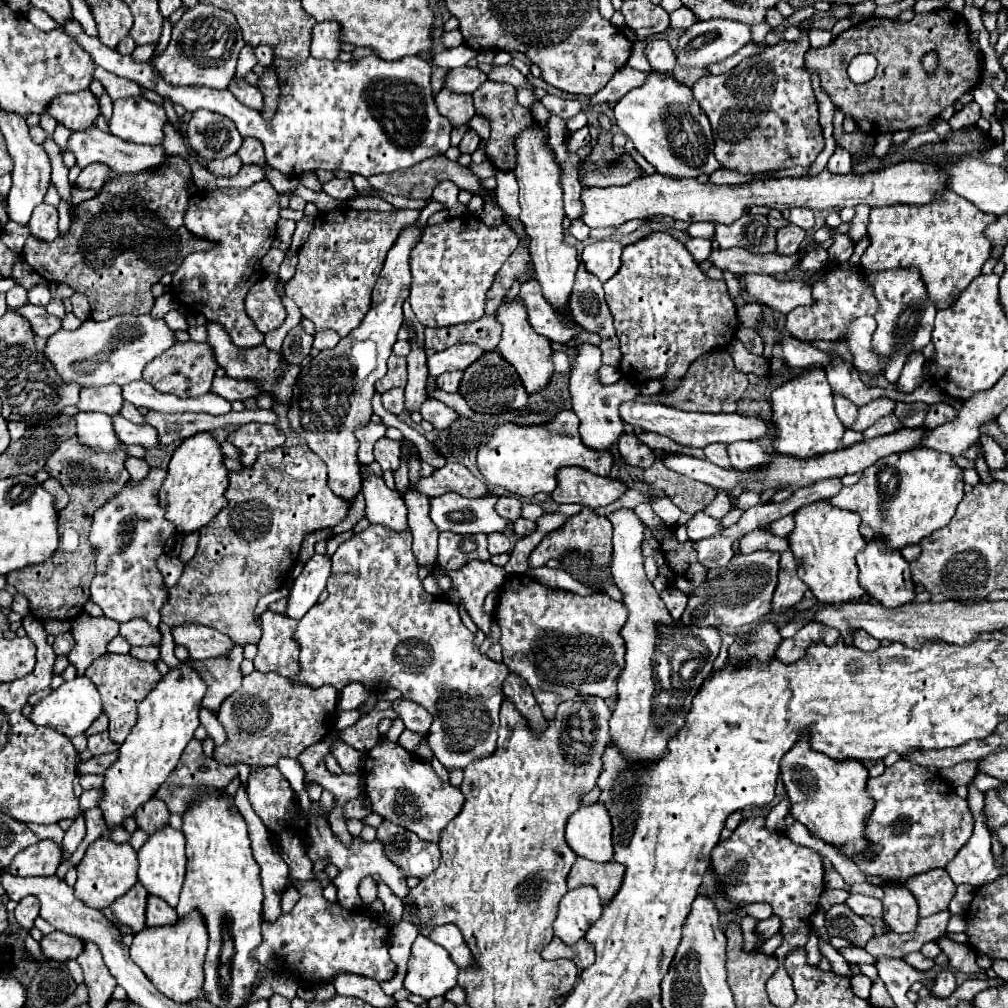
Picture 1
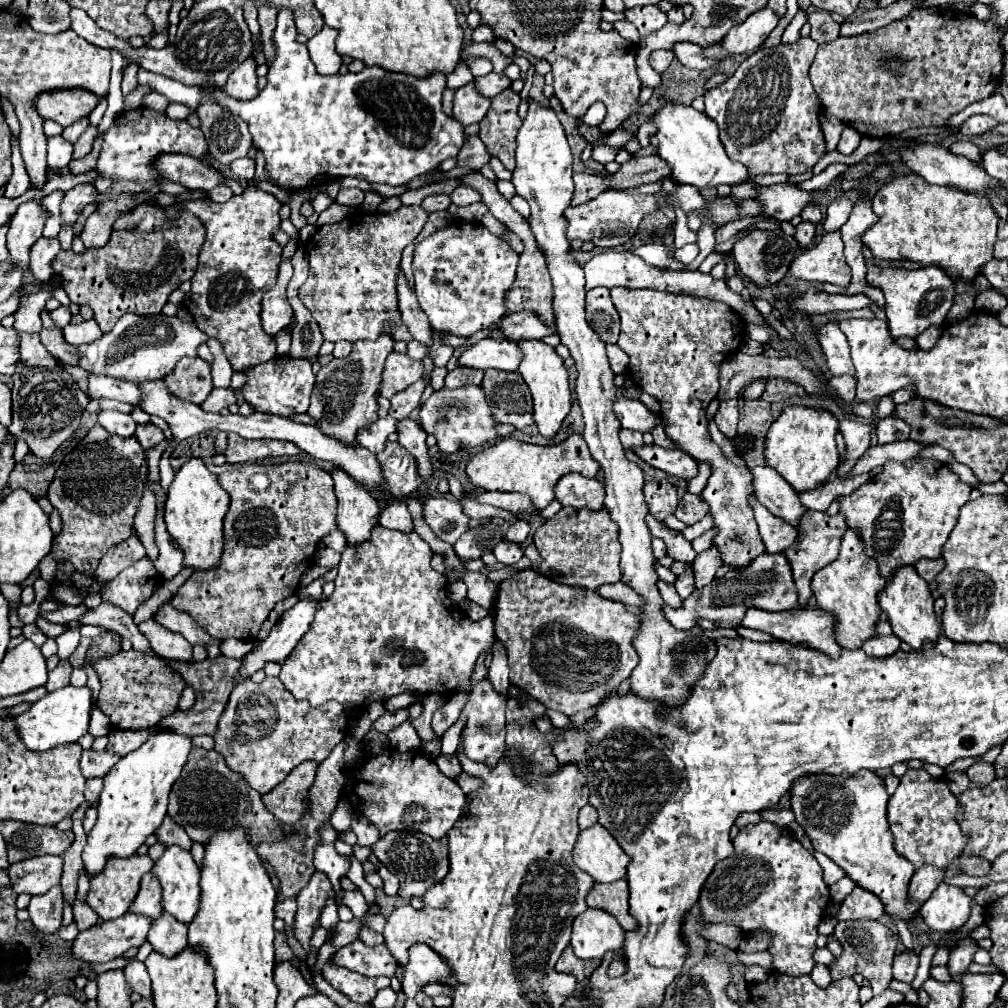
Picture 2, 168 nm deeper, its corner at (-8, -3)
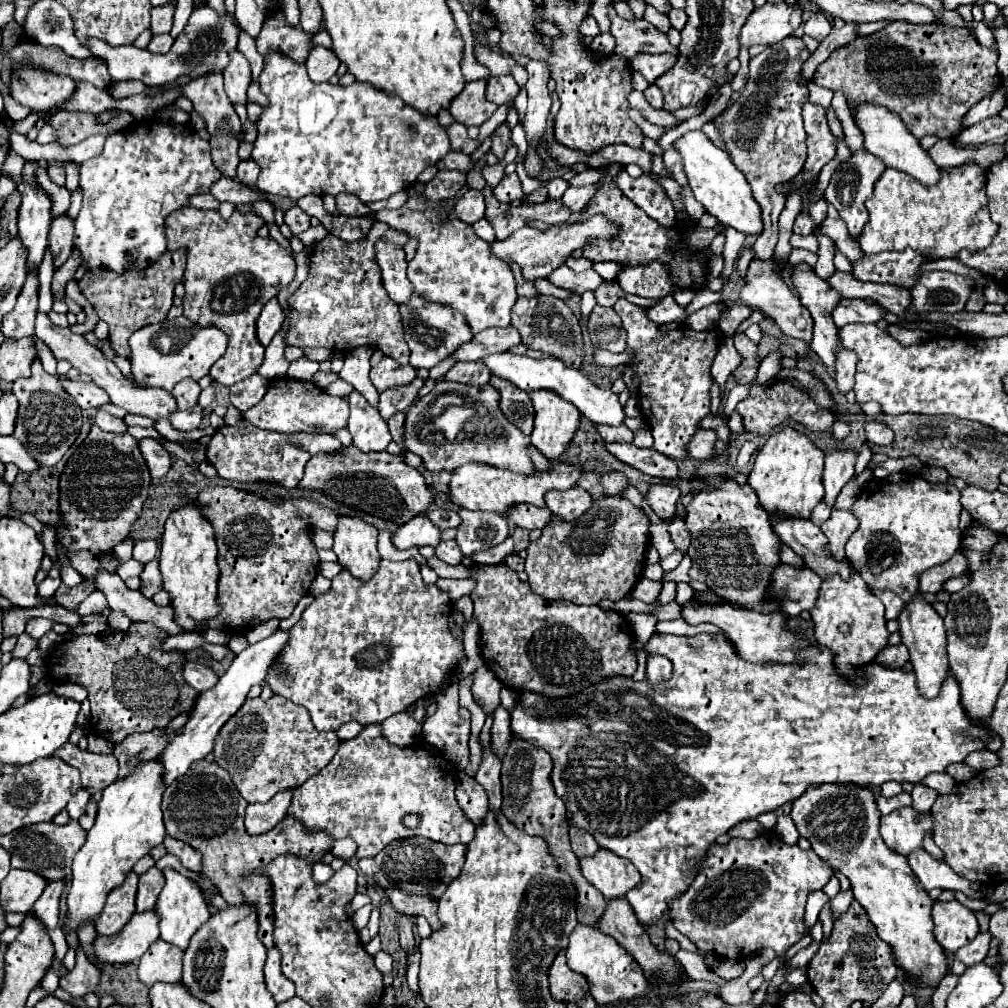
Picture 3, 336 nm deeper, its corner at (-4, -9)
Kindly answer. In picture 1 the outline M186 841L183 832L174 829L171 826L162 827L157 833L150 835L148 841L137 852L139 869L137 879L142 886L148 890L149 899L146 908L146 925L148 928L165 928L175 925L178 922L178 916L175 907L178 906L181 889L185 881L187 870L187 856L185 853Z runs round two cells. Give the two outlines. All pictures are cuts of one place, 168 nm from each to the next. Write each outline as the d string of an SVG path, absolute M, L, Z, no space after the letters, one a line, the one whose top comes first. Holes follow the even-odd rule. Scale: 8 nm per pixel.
M171 826L162 827L150 835L148 841L137 852L139 869L137 879L148 890L149 895L160 897L170 907L177 907L187 870L186 841L183 832Z
M149 895L146 908L146 925L148 928L165 928L175 925L178 922L175 908L170 907L166 901Z

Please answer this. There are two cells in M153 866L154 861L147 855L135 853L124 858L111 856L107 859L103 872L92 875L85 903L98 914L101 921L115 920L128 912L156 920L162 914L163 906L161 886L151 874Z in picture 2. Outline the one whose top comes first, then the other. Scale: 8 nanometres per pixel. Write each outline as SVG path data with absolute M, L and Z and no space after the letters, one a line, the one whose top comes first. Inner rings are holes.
M135 853L124 858L111 856L111 858L107 859L103 872L92 875L85 903L98 914L101 921L120 918L120 916L128 913L132 902L138 895L140 881L142 881L146 873L151 873L153 866L154 861L147 855L140 856Z
M146 873L140 881L138 895L128 912L156 920L163 911L161 900L162 890L158 879L153 874Z

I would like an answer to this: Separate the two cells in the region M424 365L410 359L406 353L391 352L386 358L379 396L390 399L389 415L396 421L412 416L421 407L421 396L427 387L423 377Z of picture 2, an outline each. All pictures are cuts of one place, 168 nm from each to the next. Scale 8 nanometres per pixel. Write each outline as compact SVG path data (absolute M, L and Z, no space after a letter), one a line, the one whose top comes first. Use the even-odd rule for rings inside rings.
M391 352L386 358L379 396L391 399L423 377L424 365L410 359L406 353Z
M421 377L414 384L408 386L408 388L394 395L390 399L391 408L389 415L392 415L396 421L412 416L412 412L416 408L421 407L420 399L426 387L425 378Z

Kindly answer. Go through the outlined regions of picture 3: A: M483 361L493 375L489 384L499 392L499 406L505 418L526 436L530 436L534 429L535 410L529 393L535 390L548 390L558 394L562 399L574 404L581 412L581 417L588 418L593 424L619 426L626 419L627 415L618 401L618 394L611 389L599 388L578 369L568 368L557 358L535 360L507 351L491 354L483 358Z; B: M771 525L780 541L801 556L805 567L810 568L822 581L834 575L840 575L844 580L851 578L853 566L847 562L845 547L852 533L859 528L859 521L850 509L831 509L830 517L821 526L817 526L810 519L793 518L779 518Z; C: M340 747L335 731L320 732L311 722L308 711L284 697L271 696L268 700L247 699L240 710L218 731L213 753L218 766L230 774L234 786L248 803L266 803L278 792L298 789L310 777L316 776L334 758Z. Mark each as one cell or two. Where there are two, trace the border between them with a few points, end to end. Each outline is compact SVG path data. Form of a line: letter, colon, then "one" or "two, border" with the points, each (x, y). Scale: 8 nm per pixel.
A: two, border (493, 375), (510, 381), (528, 393)
B: two, border (821, 526), (821, 531), (828, 540), (827, 548), (832, 556), (836, 560), (845, 559)
C: one

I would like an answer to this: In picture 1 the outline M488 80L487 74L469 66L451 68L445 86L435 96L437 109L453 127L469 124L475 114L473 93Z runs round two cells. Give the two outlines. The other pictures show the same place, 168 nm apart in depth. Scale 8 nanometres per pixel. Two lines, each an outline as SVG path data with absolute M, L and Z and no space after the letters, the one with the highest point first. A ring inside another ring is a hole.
M469 66L451 68L445 86L459 94L473 94L486 80L488 80L487 74L478 68Z
M446 86L435 96L437 109L453 127L469 124L475 114L473 94L459 94Z

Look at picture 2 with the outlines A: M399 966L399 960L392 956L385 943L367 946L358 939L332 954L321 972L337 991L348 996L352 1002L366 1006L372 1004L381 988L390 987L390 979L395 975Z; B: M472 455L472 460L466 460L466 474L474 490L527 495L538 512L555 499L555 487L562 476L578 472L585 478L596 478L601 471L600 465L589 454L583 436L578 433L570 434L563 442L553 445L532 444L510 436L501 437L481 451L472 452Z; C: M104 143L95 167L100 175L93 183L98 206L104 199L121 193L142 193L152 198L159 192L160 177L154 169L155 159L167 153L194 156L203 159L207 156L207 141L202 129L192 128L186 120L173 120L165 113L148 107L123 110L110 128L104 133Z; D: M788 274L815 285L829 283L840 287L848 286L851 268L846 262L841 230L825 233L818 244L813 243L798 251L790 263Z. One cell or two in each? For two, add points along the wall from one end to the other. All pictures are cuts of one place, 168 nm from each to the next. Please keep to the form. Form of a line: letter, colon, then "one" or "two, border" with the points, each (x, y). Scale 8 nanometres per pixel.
A: two, border (328, 963), (347, 967), (362, 975), (383, 975), (390, 978)
B: one
C: one
D: one

